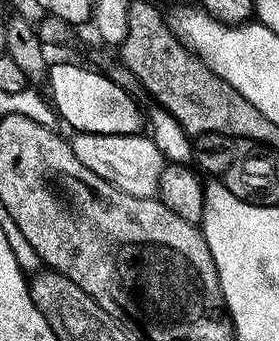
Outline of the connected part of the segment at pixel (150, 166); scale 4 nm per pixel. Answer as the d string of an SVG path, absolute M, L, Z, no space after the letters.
M81 131L71 136L72 152L86 169L98 173L107 183L134 197L151 199L160 190L160 178L166 166L164 154L144 133L139 135L99 135Z

